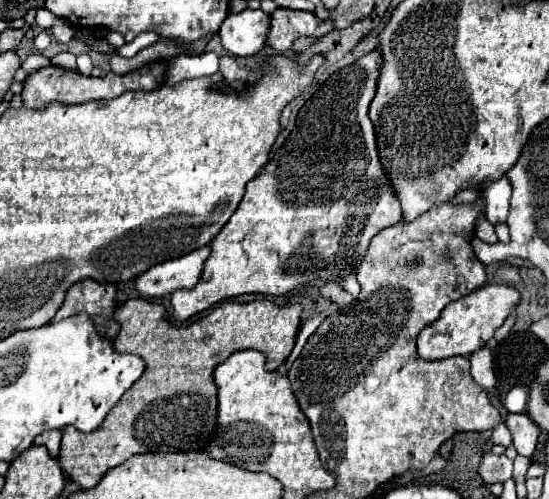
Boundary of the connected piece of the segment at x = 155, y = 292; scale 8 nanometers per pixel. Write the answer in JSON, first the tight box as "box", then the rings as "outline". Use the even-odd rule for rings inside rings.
{"box":[136,247,210,299],"outline":[[[202,247],[200,251],[192,251],[192,255],[184,255],[184,259],[172,259],[148,269],[136,279],[136,291],[142,297],[154,299],[172,295],[178,289],[194,287],[194,283],[200,279],[200,271],[204,259],[208,259],[208,253],[210,247]]]}

